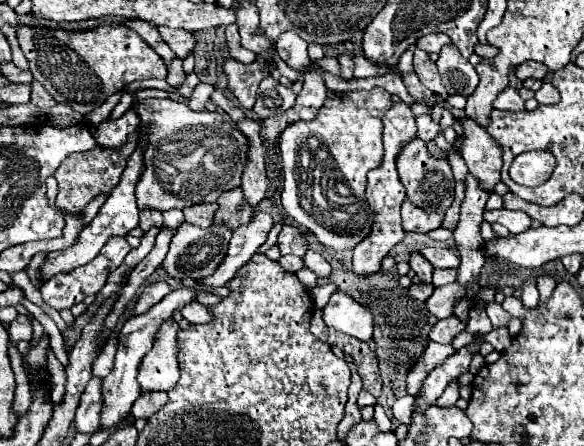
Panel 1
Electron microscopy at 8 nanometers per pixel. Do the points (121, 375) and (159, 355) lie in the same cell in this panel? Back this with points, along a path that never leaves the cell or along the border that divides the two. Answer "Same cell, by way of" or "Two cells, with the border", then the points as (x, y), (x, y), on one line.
Two cells, with the border (143, 391), (137, 379), (140, 362), (152, 349), (160, 324), (164, 320), (172, 319)

